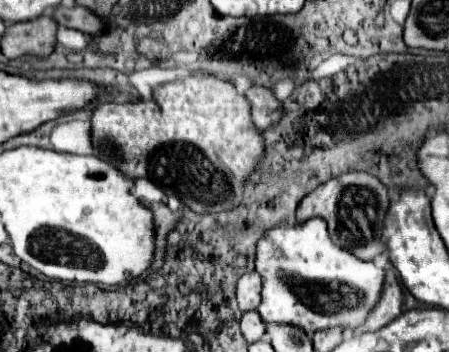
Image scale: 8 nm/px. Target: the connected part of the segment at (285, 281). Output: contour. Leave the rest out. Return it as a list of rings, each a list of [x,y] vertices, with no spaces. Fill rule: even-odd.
[[[308,219],[304,225],[286,221],[270,229],[256,251],[256,271],[262,277],[262,303],[258,313],[266,323],[282,323],[312,335],[322,329],[342,327],[356,331],[378,305],[384,285],[384,271],[372,261],[360,261],[352,253],[332,245],[326,221]]]

